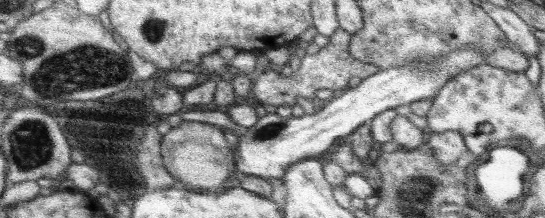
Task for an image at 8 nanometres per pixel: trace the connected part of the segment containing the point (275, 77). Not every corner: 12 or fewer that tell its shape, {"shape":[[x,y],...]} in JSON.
{"shape":[[339,27],[317,54],[301,55],[290,77],[269,70],[253,77],[261,104],[289,109],[297,96],[339,91],[379,67],[348,52]]}

